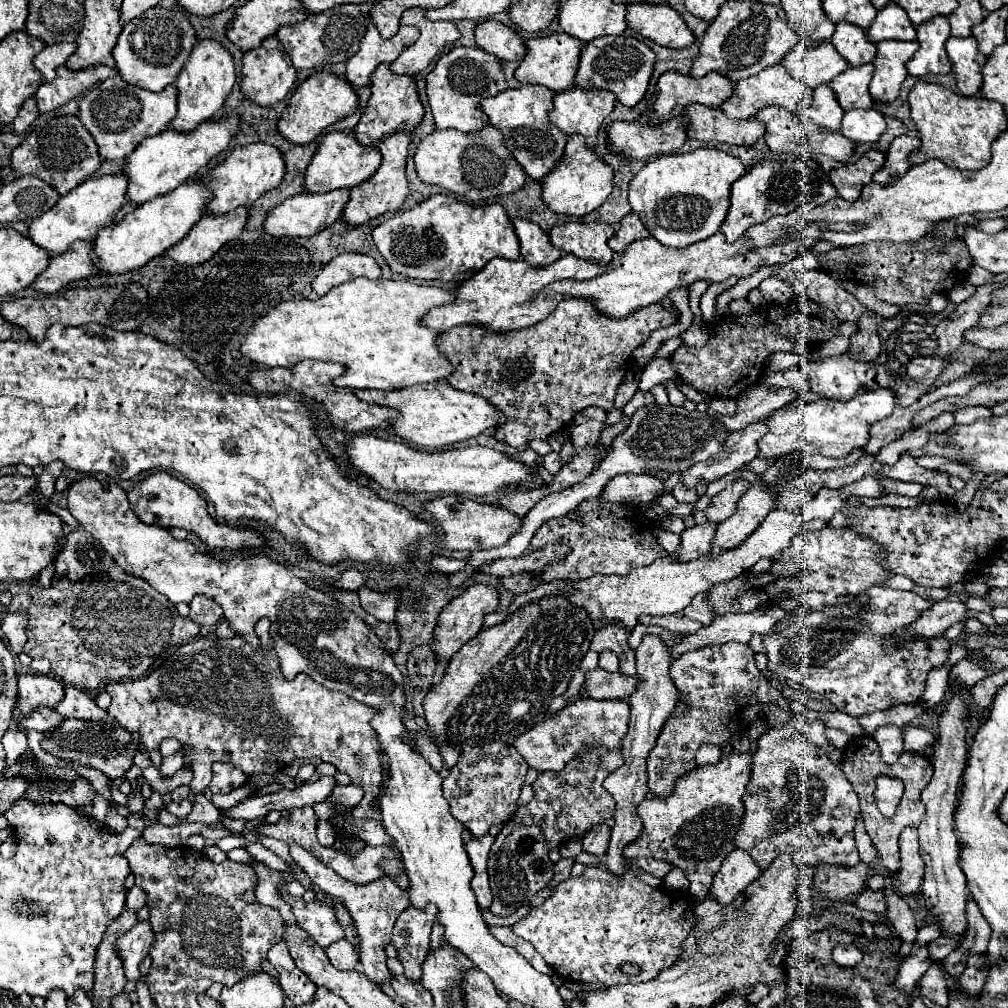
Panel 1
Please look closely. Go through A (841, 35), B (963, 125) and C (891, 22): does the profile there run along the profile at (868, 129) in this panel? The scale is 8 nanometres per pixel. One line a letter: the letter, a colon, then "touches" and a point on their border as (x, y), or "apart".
A: apart
B: apart
C: apart

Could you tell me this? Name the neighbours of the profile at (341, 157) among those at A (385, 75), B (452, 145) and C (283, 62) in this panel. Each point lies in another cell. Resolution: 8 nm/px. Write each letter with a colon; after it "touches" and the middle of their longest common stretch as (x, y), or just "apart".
A: touches (360, 141)
B: apart
C: apart

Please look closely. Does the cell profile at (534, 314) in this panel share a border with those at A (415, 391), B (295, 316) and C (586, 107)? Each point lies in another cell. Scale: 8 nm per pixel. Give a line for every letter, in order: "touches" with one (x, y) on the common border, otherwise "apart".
A: apart
B: touches (432, 308)
C: apart

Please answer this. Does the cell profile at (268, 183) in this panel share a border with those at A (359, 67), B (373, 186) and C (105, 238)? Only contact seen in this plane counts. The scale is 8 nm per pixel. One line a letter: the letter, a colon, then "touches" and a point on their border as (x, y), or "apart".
A: apart
B: apart
C: touches (205, 184)

